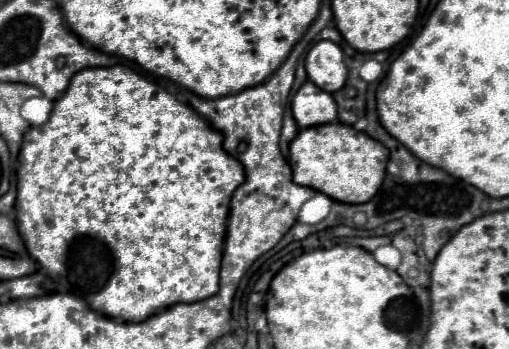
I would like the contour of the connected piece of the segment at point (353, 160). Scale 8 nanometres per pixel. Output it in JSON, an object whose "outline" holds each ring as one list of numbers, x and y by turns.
{"outline":[[332,122,316,128,304,128,290,144,290,168,294,182,314,188,336,202,362,204,368,202,382,186,388,162,388,148,354,126]]}

